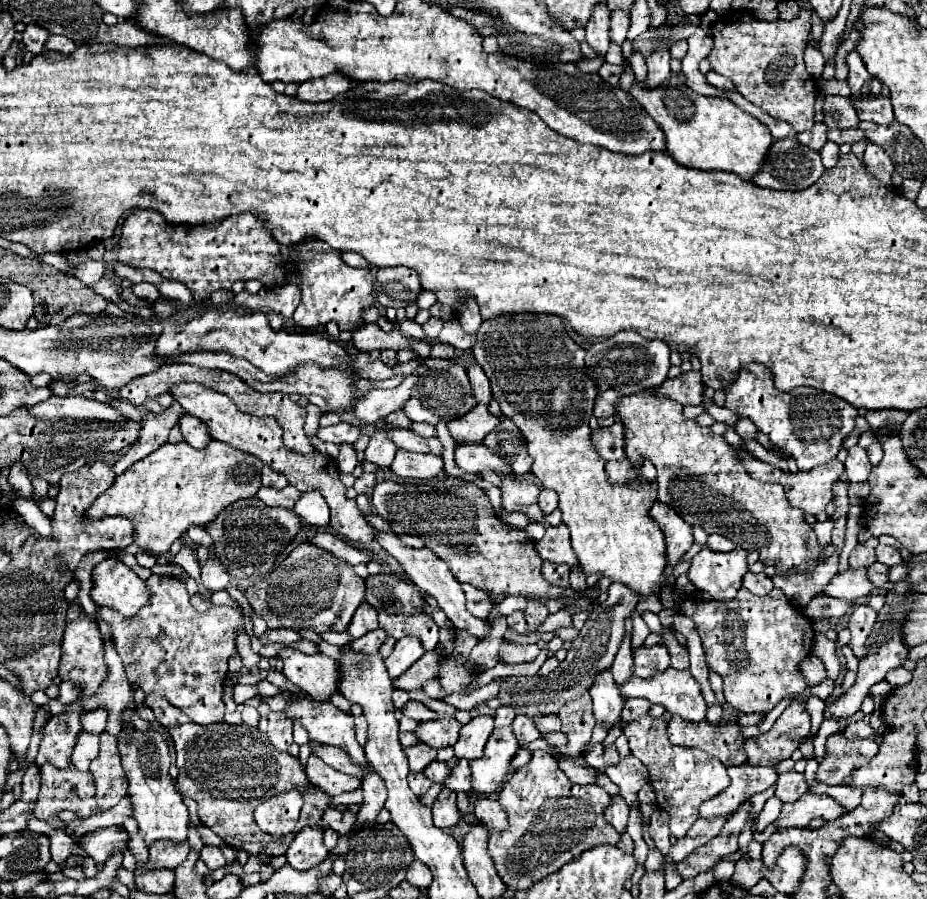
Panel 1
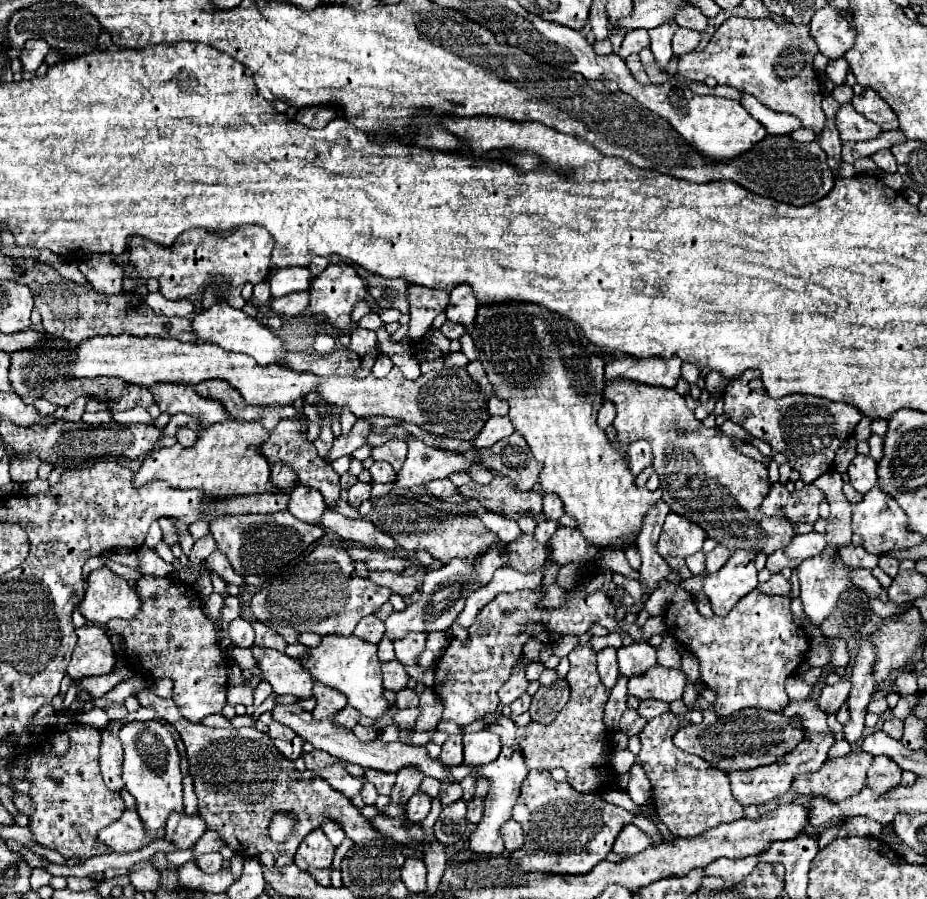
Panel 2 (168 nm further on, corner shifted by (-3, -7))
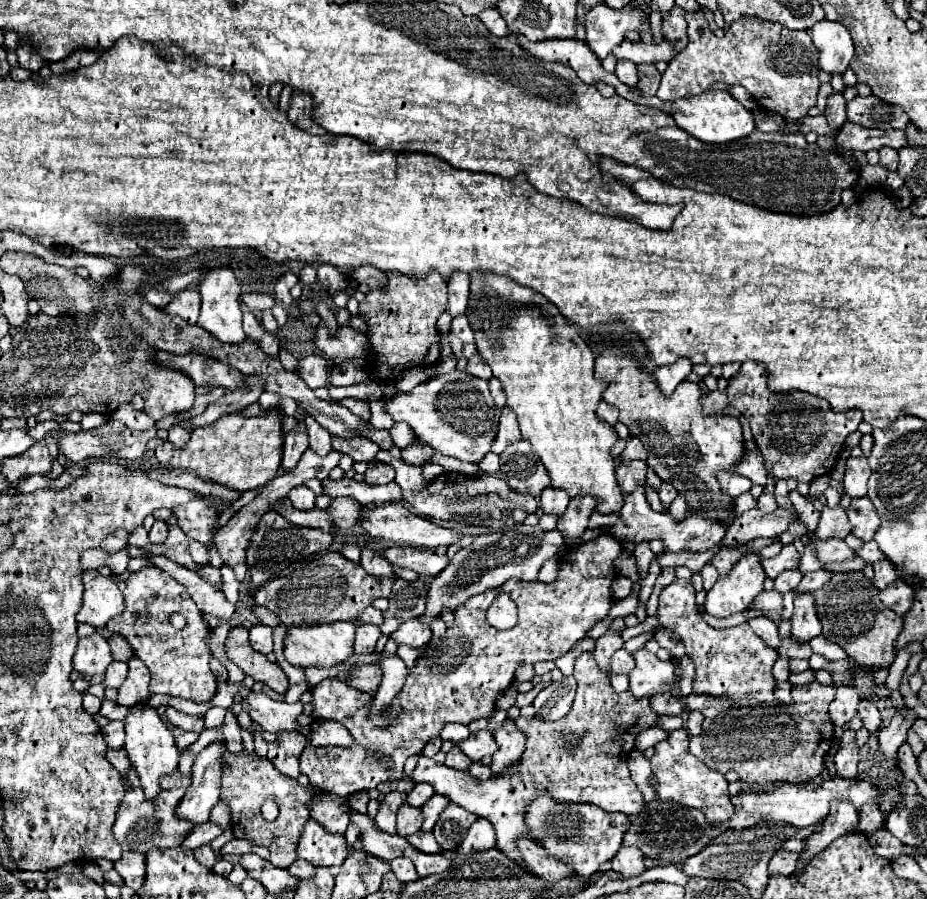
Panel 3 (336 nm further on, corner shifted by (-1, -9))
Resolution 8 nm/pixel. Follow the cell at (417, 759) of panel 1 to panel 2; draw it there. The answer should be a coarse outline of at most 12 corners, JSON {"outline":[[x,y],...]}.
{"outline":[[401,769],[383,815],[401,817],[423,773]]}

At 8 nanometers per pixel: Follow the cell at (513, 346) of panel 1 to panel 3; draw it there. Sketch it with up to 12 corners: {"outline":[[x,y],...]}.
{"outline":[[471,275],[467,319],[551,487],[623,507],[607,381],[537,291]]}

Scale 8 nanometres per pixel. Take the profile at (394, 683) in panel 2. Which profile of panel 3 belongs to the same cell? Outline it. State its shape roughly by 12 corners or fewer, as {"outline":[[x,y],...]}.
{"outline":[[379,665],[355,667],[347,685],[375,695],[381,683]]}

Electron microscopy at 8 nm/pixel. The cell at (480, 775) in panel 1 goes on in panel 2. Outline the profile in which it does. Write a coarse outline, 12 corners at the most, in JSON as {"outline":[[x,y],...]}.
{"outline":[[477,777],[475,797],[467,803],[467,819],[479,823],[485,807],[485,781]]}

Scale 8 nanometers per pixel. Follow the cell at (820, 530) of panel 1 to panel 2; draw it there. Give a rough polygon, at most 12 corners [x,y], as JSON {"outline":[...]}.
{"outline":[[813,531],[797,535],[783,551],[767,557],[767,569],[795,569],[819,555],[825,537]]}

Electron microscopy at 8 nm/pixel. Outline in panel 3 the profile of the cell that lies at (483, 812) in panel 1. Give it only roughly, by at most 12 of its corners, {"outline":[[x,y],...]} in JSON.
{"outline":[[519,839],[523,867],[547,883],[573,875],[531,839]]}

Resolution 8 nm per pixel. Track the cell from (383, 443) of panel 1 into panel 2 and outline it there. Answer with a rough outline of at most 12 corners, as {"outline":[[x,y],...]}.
{"outline":[[375,461],[369,473],[375,483],[393,483],[397,473],[385,461]]}

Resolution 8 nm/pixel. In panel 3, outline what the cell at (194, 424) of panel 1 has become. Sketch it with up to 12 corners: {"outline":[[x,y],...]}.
{"outline":[[183,427],[169,429],[169,441],[175,447],[189,443],[189,431]]}

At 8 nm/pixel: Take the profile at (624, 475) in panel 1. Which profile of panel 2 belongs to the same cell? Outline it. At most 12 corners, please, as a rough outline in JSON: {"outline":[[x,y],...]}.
{"outline":[[635,441],[627,449],[629,469],[639,475],[653,463],[651,445]]}

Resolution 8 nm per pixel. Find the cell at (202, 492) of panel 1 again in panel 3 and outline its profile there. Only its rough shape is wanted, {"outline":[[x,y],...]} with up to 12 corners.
{"outline":[[223,415],[187,447],[155,449],[189,469],[243,493],[281,465],[281,415]]}

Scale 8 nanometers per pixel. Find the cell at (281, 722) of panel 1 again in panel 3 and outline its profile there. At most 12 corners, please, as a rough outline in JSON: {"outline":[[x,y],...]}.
{"outline":[[277,733],[267,757],[281,773],[297,779],[307,737]]}

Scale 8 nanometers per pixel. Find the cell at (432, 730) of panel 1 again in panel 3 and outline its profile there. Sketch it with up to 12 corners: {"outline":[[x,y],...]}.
{"outline":[[453,745],[447,753],[445,765],[467,771],[471,759]]}

